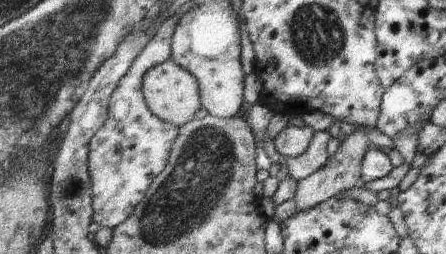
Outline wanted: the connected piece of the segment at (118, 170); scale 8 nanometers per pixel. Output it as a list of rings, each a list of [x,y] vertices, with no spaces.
[[[182,16],[172,17],[159,26],[156,36],[146,44],[142,54],[138,56],[136,62],[132,64],[130,72],[124,76],[118,88],[114,91],[110,102],[109,119],[97,135],[89,144],[89,172],[93,180],[93,221],[102,226],[108,226],[112,229],[126,222],[133,215],[135,208],[140,204],[148,194],[150,186],[154,179],[166,168],[171,158],[174,143],[177,142],[180,127],[175,124],[163,121],[161,117],[154,116],[146,102],[143,83],[146,73],[154,66],[170,60],[172,56],[171,46],[173,36],[178,22]]]

